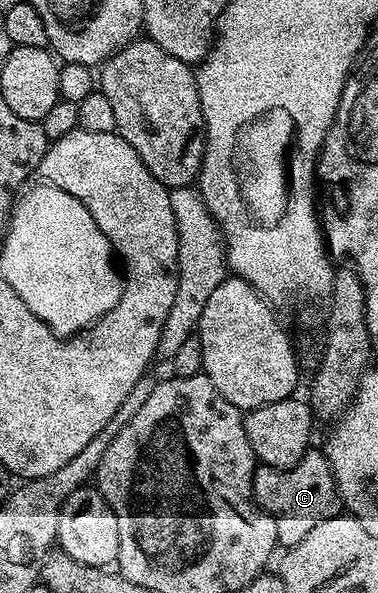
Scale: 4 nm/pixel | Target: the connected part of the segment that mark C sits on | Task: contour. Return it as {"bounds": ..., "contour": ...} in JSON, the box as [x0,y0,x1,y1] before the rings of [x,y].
{"bounds":[253,450,343,550],"contour":[[[321,450],[306,452],[294,468],[282,472],[278,468],[254,467],[253,499],[275,522],[278,545],[285,550],[303,542],[319,522],[338,515],[343,508],[337,483],[333,481],[333,471]]]}

